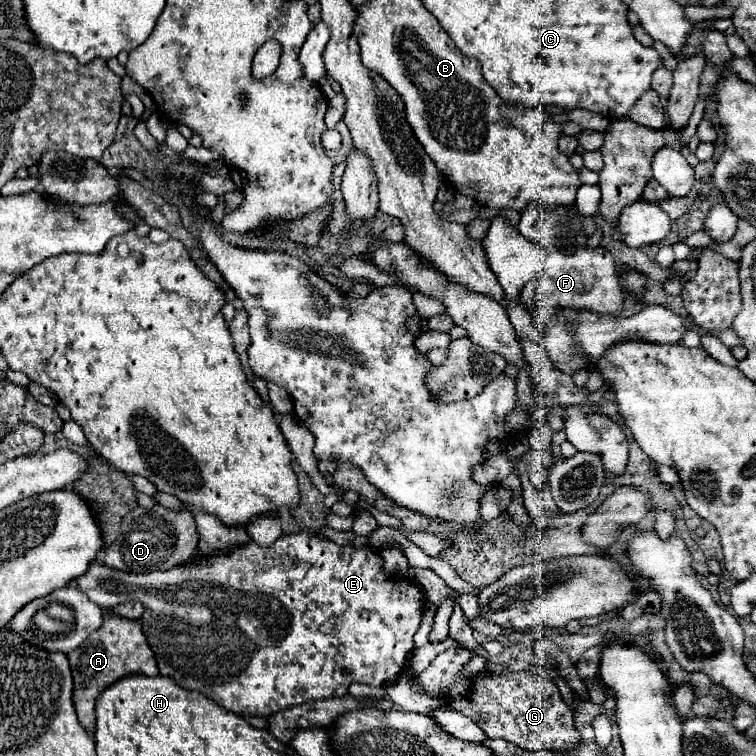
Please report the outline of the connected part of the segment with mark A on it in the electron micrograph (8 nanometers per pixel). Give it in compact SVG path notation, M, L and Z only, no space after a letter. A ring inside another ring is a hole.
M104 610L104 624L96 632L92 632L84 640L84 644L80 644L80 648L76 648L74 652L68 652L66 656L70 660L72 678L74 678L74 706L76 706L78 722L90 734L94 734L96 730L94 706L102 690L106 690L110 684L118 682L120 678L126 678L132 674L158 676L158 666L150 646L144 640L140 620L116 618L108 610Z

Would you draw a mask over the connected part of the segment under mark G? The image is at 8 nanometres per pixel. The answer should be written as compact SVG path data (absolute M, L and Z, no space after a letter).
M444 650L418 676L428 696L448 696L448 708L458 710L484 730L488 738L502 738L524 750L570 750L578 742L574 714L562 700L556 684L542 672L506 672L500 676L478 674L460 678L470 650Z

